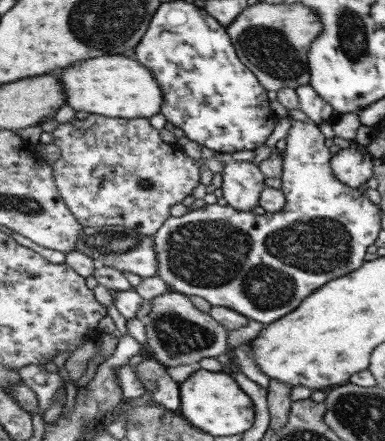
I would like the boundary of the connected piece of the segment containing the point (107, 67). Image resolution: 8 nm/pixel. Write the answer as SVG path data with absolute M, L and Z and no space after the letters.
M122 54L76 61L52 72L57 72L65 95L64 103L74 111L127 120L148 119L161 110L163 95L153 75L136 59Z

